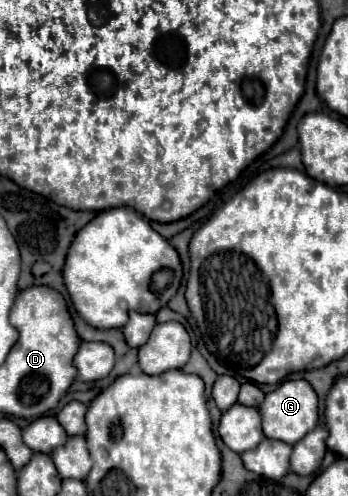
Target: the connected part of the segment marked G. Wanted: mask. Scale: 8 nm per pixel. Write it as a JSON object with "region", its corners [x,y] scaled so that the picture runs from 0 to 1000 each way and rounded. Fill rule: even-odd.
{"region":[[[874,764],[816,768],[805,772],[799,784],[764,796],[759,813],[747,817],[747,837],[753,837],[753,869],[770,885],[799,885],[845,897],[856,893],[856,885],[868,885],[868,877],[879,877],[914,857],[914,800],[897,776]]]}

